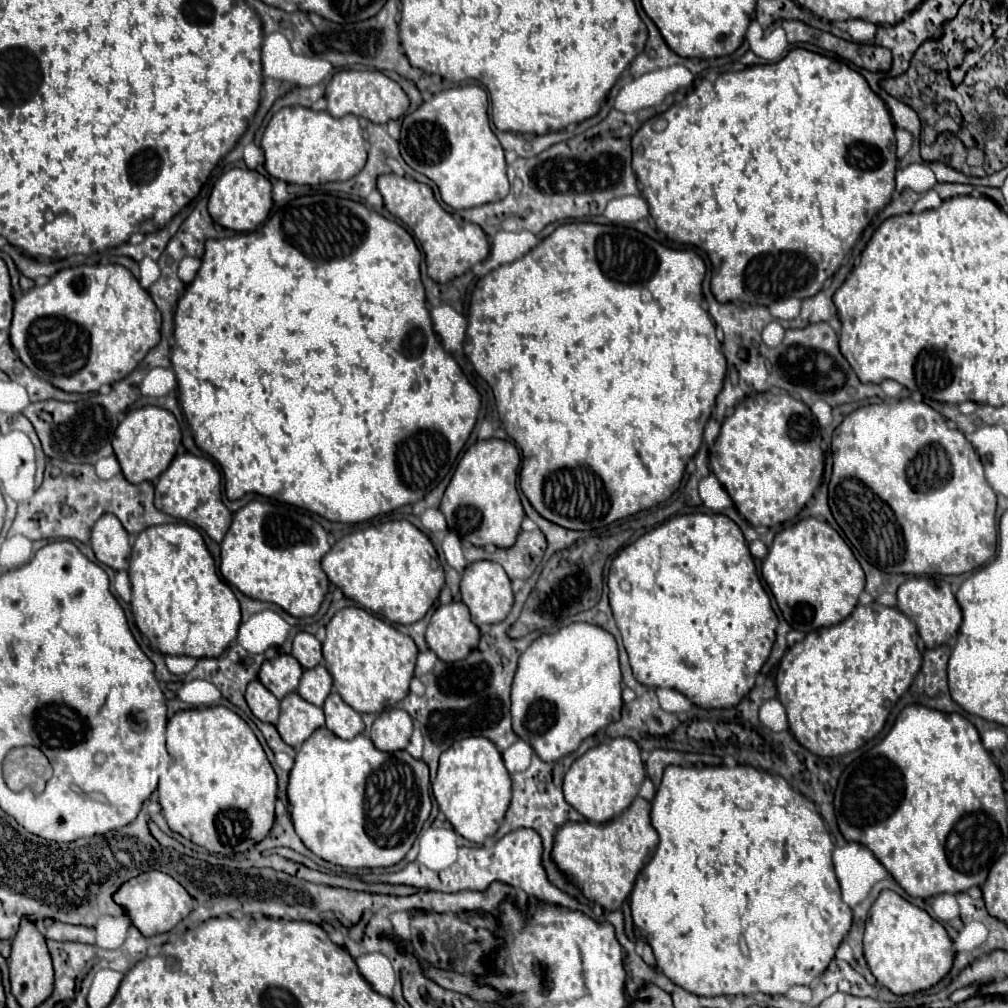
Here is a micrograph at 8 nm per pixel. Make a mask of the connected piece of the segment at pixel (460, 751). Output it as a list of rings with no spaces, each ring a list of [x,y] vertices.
[[[470,736],[454,742],[440,756],[432,792],[452,828],[466,840],[482,844],[502,824],[512,798],[512,784],[498,748],[484,736]]]

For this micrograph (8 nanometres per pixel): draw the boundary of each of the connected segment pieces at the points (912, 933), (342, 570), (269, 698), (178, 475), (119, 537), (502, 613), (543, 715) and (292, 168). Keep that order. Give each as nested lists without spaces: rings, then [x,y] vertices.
[[[882,890],[866,920],[864,956],[882,986],[894,994],[912,994],[934,986],[948,974],[954,960],[954,948],[946,928],[926,910],[892,890]]]
[[[408,520],[382,522],[340,538],[322,558],[322,570],[344,596],[394,624],[422,620],[444,586],[444,570],[434,544]]]
[[[252,680],[248,684],[248,688],[246,688],[246,702],[248,702],[252,714],[258,720],[276,724],[278,712],[280,712],[280,700],[276,696],[272,696],[272,692],[268,692],[268,688],[264,688],[260,684],[260,680]]]
[[[182,452],[170,462],[168,470],[160,474],[158,484],[156,484],[154,504],[158,510],[174,518],[194,522],[194,526],[202,528],[212,540],[220,542],[224,534],[228,532],[228,524],[232,522],[232,512],[222,502],[220,482],[222,482],[220,472],[212,460],[204,456],[194,456],[190,452]]]
[[[112,514],[100,516],[100,520],[92,528],[92,550],[98,562],[114,568],[126,570],[130,562],[130,542],[128,532],[120,524],[120,520]]]
[[[480,560],[480,562],[472,562],[466,566],[466,570],[462,574],[462,582],[460,582],[460,594],[462,594],[462,602],[468,606],[468,610],[472,614],[472,622],[476,626],[502,622],[514,604],[510,578],[506,576],[506,572],[500,564],[490,562],[490,560]]]
[[[574,622],[554,634],[542,634],[518,658],[518,670],[512,682],[512,728],[526,740],[544,762],[556,762],[572,754],[584,738],[620,720],[622,710],[622,674],[618,664],[618,646],[610,632],[588,622]]]
[[[288,106],[272,116],[262,136],[262,150],[268,174],[292,184],[314,186],[350,180],[366,164],[366,140],[356,116],[334,118],[328,112],[314,112],[304,106]]]

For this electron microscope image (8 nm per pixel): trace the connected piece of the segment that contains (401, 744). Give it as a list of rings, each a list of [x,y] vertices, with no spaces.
[[[390,708],[374,720],[370,740],[382,752],[396,752],[408,746],[412,730],[414,726],[410,714],[400,708]]]

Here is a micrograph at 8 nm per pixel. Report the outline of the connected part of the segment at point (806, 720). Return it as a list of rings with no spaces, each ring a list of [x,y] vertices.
[[[878,602],[868,606],[858,604],[844,622],[808,632],[804,640],[790,646],[782,656],[776,674],[776,690],[778,700],[786,708],[790,732],[806,750],[818,756],[842,756],[858,750],[884,728],[892,706],[910,688],[920,664],[918,630],[908,616],[898,608],[882,606]]]

